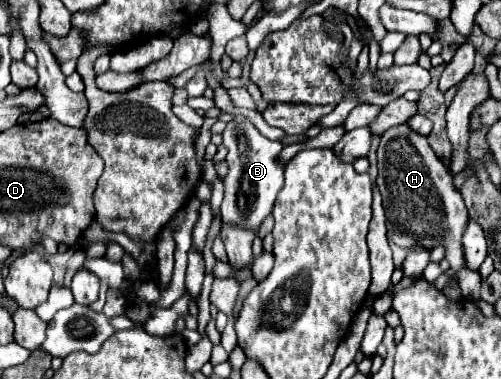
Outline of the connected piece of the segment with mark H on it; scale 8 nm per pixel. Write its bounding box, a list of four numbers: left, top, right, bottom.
[378,125,468,269]

